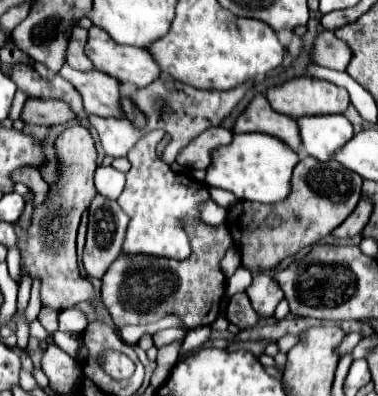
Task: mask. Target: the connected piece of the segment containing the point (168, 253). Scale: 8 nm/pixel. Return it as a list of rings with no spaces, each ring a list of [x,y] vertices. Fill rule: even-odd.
[[[151,131],[143,135],[139,143],[129,151],[131,169],[127,173],[127,185],[121,197],[117,199],[119,207],[131,217],[123,251],[159,255],[169,259],[185,259],[189,255],[191,245],[183,227],[183,219],[199,219],[197,205],[209,199],[209,193],[203,183],[191,181],[191,177],[183,173],[173,173],[169,165],[157,157],[155,147],[163,139],[163,135],[163,131]]]

